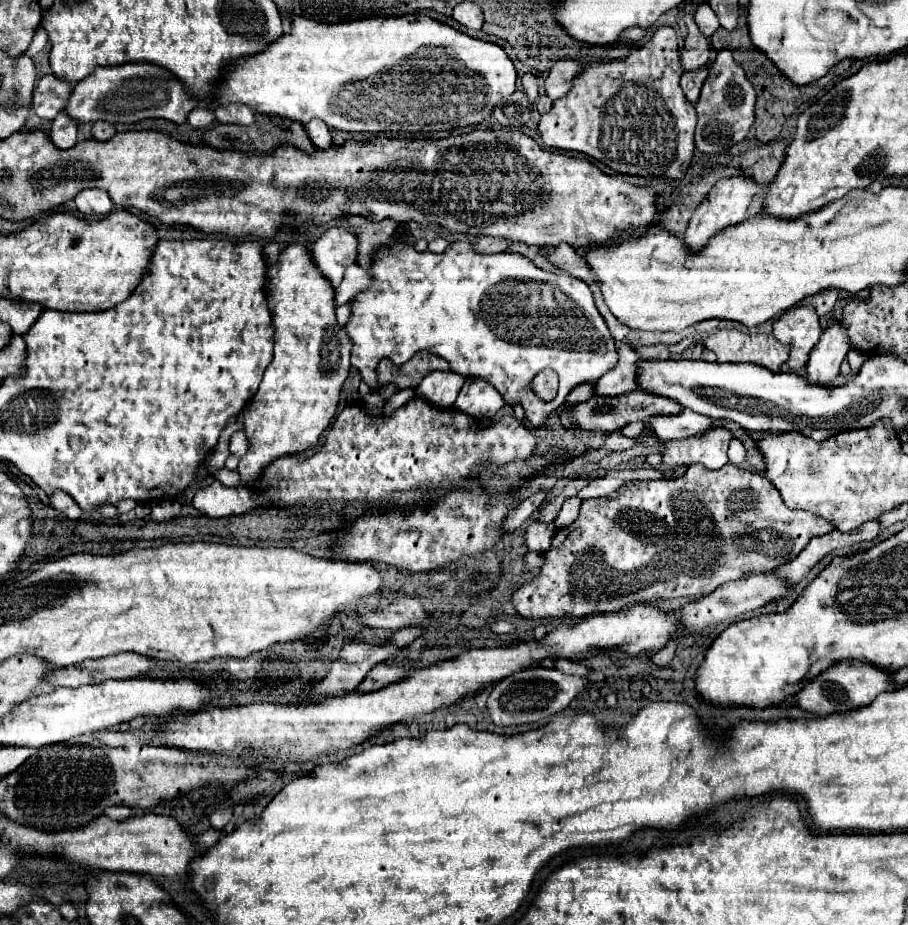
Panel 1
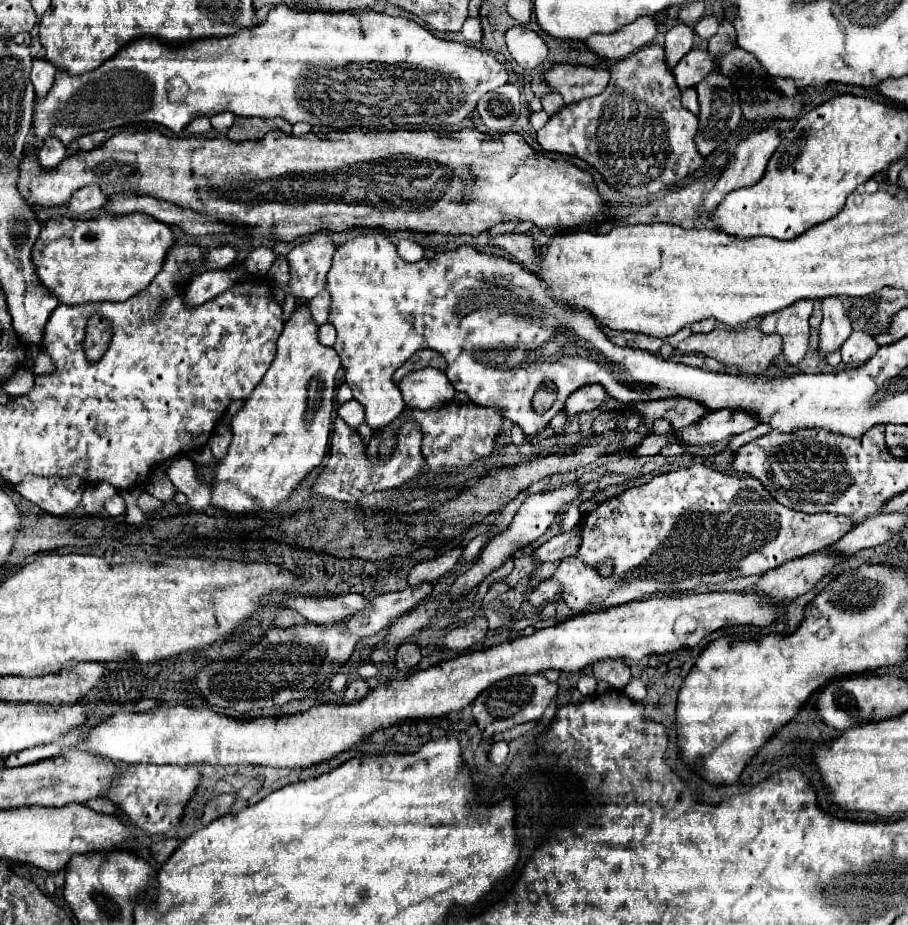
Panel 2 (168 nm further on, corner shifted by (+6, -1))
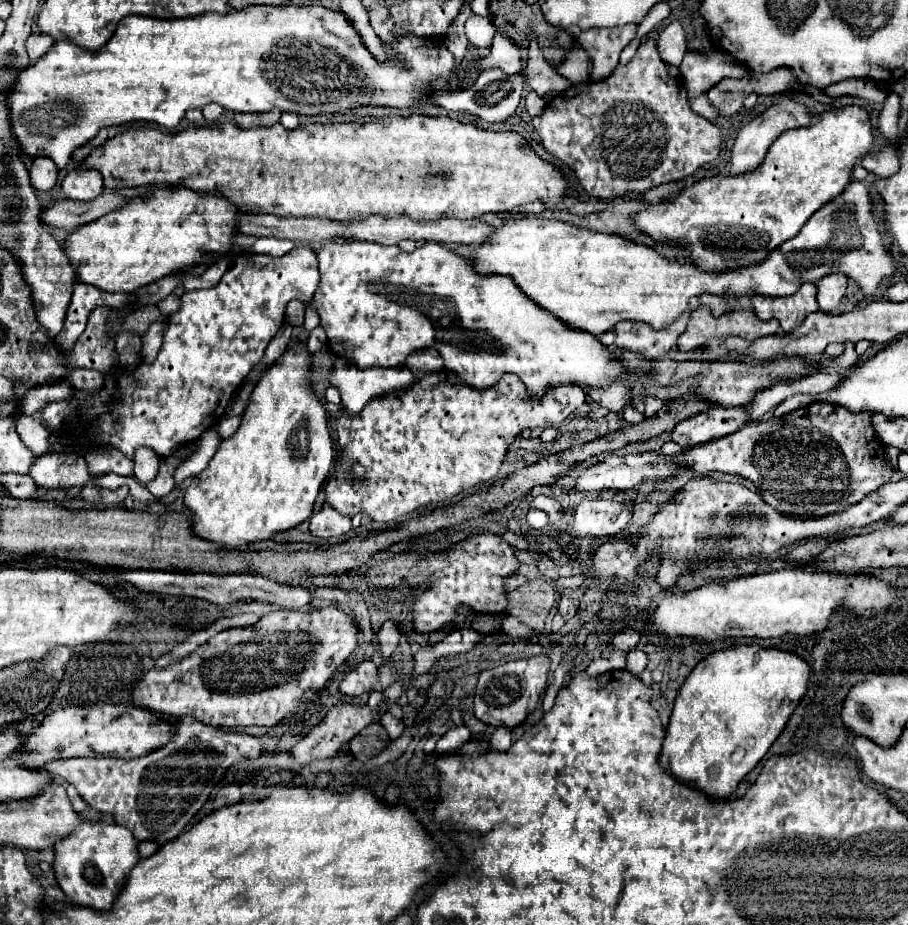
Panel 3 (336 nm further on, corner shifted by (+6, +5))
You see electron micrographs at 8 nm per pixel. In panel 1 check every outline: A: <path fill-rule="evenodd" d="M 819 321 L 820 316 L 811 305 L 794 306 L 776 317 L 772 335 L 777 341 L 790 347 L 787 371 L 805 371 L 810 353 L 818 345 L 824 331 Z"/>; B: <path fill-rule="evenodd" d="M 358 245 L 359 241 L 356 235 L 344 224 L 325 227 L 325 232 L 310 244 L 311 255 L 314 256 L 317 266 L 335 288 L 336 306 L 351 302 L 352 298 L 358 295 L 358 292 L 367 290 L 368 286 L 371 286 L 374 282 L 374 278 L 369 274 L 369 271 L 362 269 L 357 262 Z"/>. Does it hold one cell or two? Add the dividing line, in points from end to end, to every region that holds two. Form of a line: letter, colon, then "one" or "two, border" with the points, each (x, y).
A: one
B: two, border (357, 264), (352, 264), (344, 272), (342, 279), (335, 288)

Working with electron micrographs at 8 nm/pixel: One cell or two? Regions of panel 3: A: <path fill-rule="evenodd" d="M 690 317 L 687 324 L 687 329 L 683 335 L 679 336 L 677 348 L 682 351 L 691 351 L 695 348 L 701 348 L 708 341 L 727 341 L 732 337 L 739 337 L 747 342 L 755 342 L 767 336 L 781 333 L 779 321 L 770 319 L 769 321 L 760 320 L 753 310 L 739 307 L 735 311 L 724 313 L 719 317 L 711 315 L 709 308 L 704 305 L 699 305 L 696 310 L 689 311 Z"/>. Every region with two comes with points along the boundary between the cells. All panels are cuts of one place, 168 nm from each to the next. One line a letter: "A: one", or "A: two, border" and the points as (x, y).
A: one

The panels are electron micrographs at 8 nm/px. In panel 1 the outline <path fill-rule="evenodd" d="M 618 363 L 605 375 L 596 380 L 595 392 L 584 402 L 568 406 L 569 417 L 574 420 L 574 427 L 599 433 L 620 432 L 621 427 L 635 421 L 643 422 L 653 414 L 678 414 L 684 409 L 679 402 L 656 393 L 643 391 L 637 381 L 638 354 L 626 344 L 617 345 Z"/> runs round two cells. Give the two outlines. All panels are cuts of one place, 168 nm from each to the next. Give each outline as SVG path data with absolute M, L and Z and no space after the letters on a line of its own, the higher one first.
M626 344L617 345L618 363L605 375L596 380L594 394L610 397L636 391L638 354L634 348Z
M638 387L636 391L615 397L594 394L587 401L576 402L576 404L568 406L567 411L569 411L569 417L574 420L574 427L593 432L599 431L604 434L620 432L621 427L635 421L645 423L648 418L653 417L653 414L678 414L683 409L684 407L674 399L649 393L649 391L643 391Z

